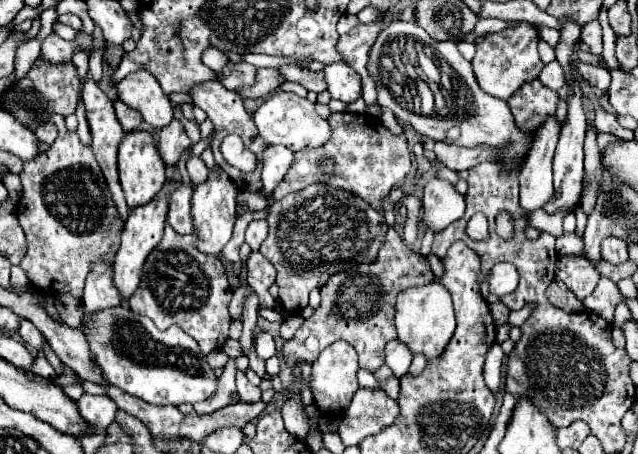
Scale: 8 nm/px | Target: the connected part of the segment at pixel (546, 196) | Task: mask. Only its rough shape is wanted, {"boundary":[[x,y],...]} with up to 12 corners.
{"boundary":[[548,115],[520,171],[530,213],[554,197],[552,157],[560,121]]}

